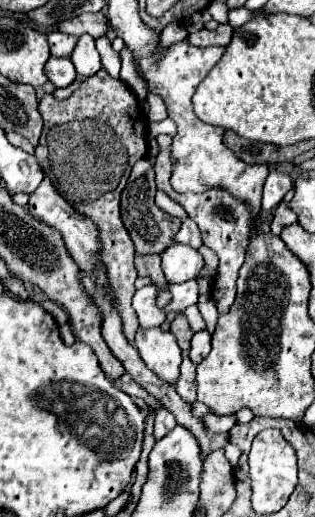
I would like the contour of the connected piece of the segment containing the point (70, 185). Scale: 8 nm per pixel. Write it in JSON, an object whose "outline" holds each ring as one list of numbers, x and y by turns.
{"outline":[[103,68,93,78,83,80,81,86,67,100,55,100,51,94,45,94,39,102,39,112,43,116,45,126,43,126,39,146,35,148,35,158,41,170,49,176,51,184,57,188,57,192,65,200,69,200,69,204,73,204,77,212,89,216,101,230,101,242,103,242,101,256,107,264,107,276,111,280,111,288,117,298,117,312,121,314,121,320,123,320,123,334,129,342,133,342,133,336,139,328,137,314,131,306,131,298,135,294,133,282,137,278,137,270,133,268,135,248,127,228,121,222,119,196,127,184,133,164,147,154,147,118,141,110,137,96,121,80,111,78]]}

